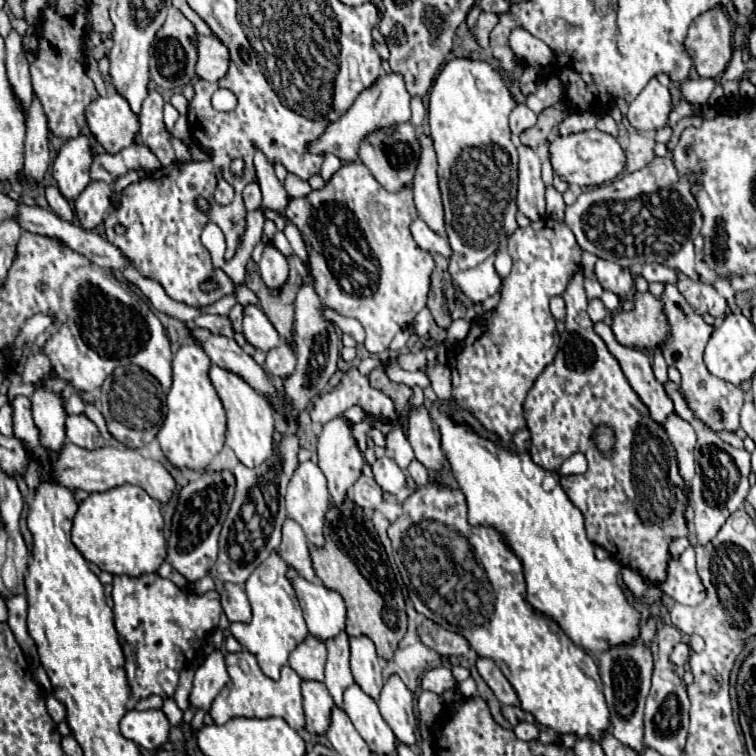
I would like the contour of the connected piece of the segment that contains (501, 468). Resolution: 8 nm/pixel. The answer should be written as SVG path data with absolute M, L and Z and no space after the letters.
M433 403L431 417L435 421L435 429L441 437L441 447L451 463L459 489L467 497L469 523L491 525L503 533L507 545L523 563L527 601L537 611L555 619L557 625L567 633L567 637L585 651L603 653L613 645L629 645L629 641L637 639L637 633L641 631L641 613L627 601L627 595L619 585L621 567L611 557L607 557L605 561L599 561L595 557L595 545L585 535L583 515L561 489L559 475L535 465L529 453L509 453L507 449L479 437L469 427L457 425L439 409L439 403Z

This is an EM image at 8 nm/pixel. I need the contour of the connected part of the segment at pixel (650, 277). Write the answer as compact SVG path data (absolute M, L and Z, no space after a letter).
M653 263L653 265L643 265L641 275L643 275L649 283L653 283L653 281L661 281L661 283L677 283L677 279L679 279L679 273L677 273L675 269L669 269L669 267L657 265L657 263Z

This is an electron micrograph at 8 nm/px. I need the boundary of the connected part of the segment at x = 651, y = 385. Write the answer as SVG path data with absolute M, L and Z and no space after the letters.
M603 321L595 323L593 329L605 341L607 349L611 351L611 355L619 361L619 365L621 365L627 381L629 381L629 385L641 397L641 401L647 405L651 417L663 425L667 415L673 413L673 403L667 397L663 385L655 379L653 371L651 371L649 355L645 351L621 345L615 339L611 327L607 323L603 323Z

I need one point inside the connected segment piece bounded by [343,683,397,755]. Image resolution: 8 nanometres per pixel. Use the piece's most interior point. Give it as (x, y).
(362, 710)

